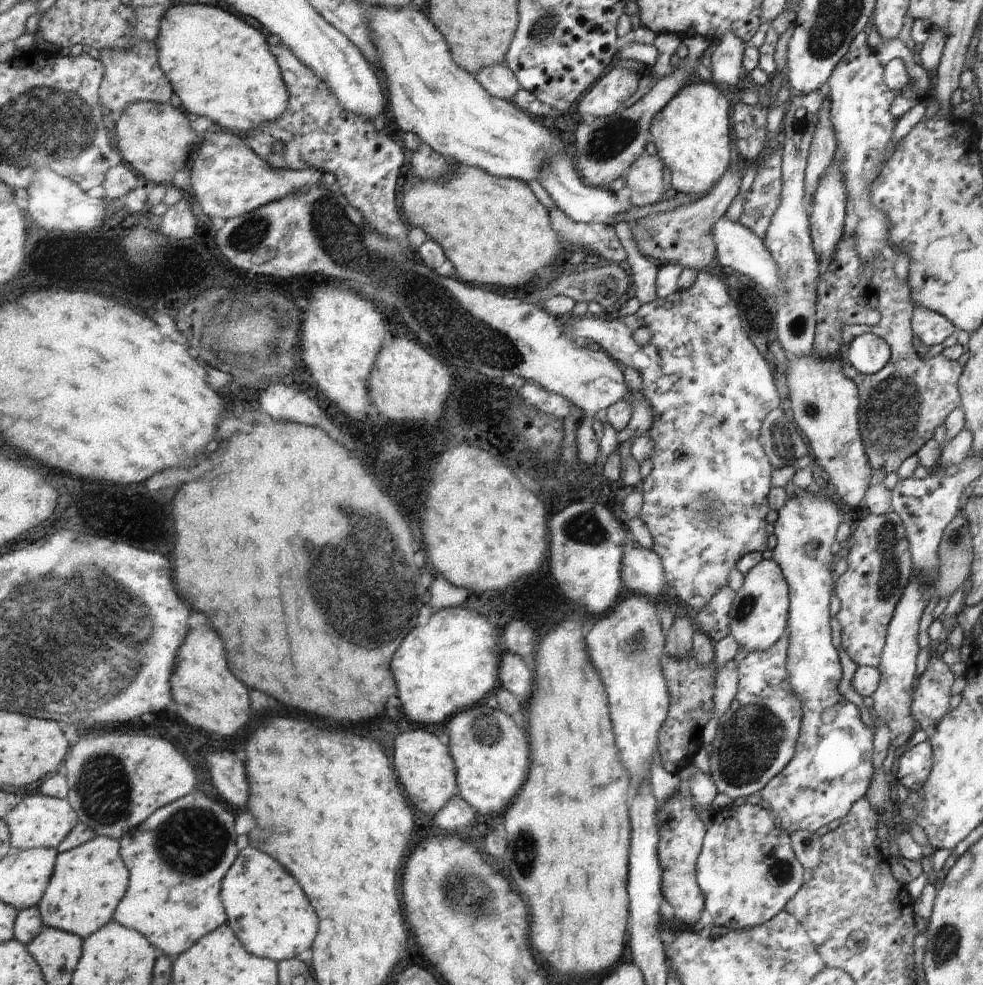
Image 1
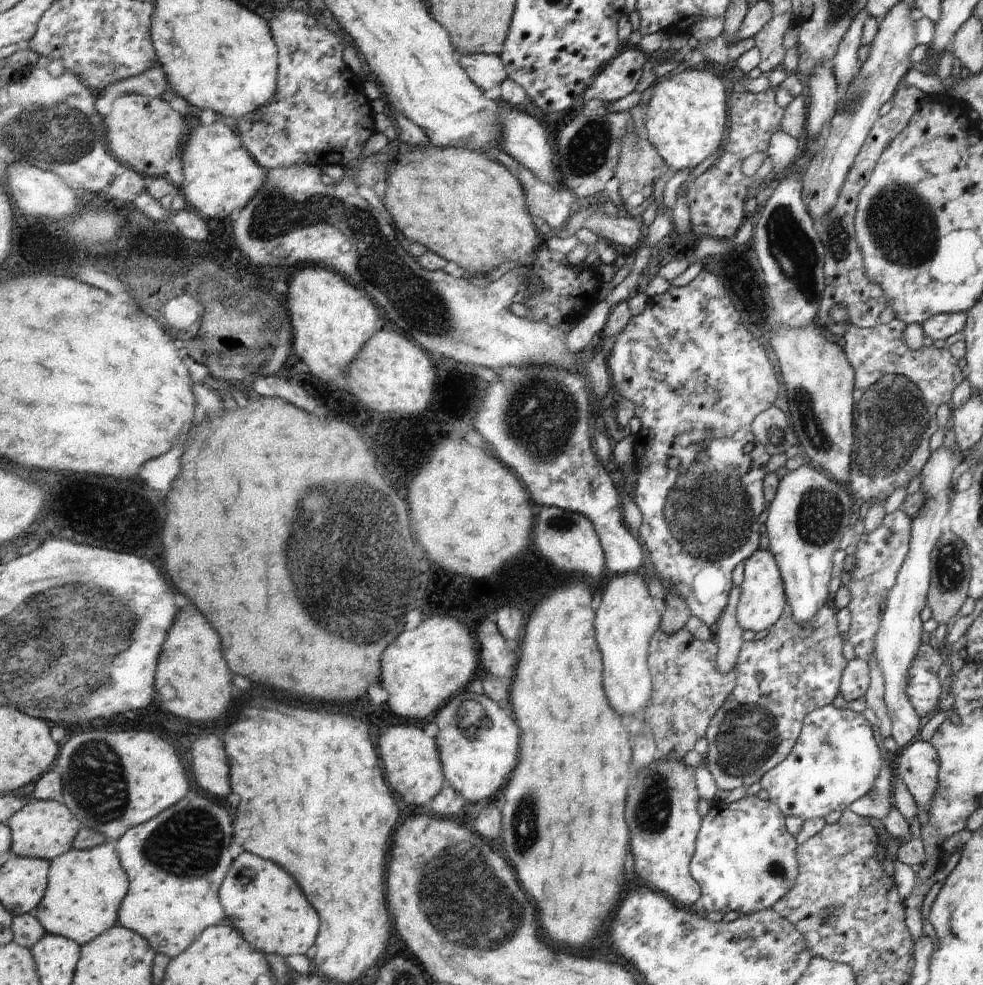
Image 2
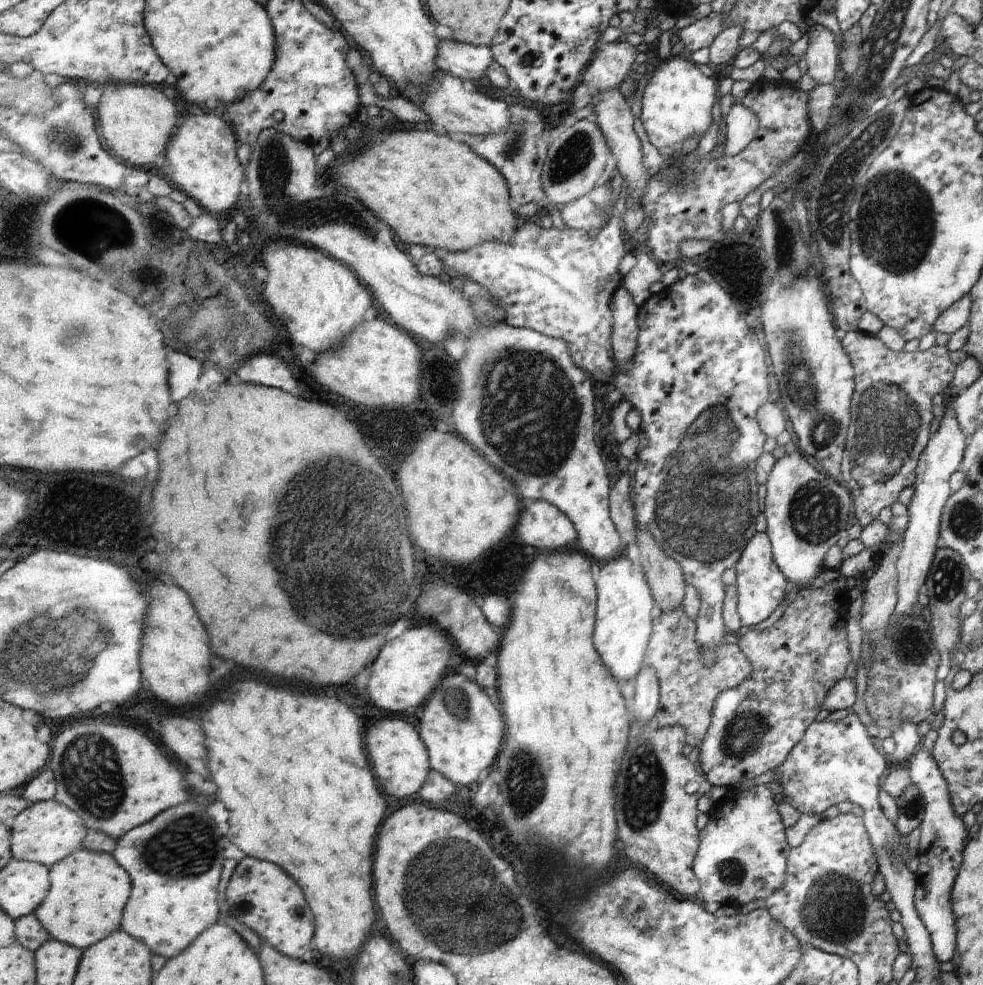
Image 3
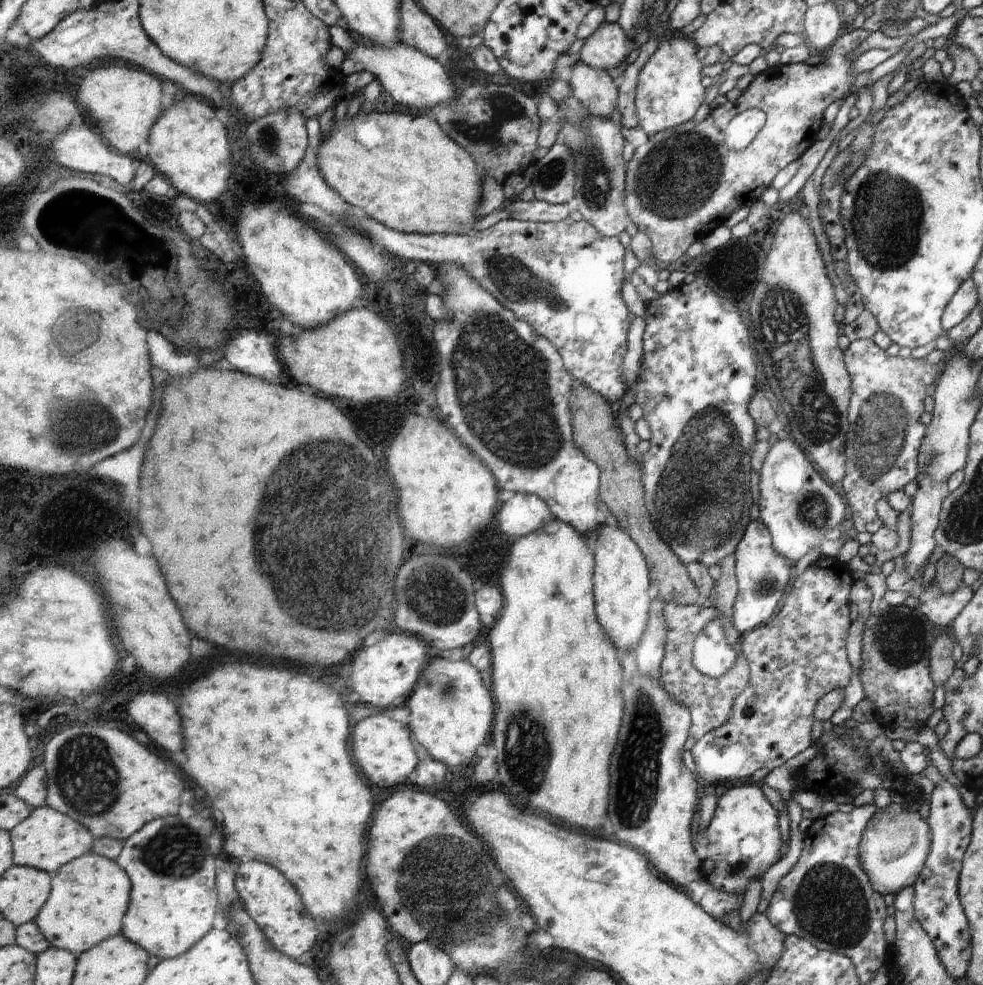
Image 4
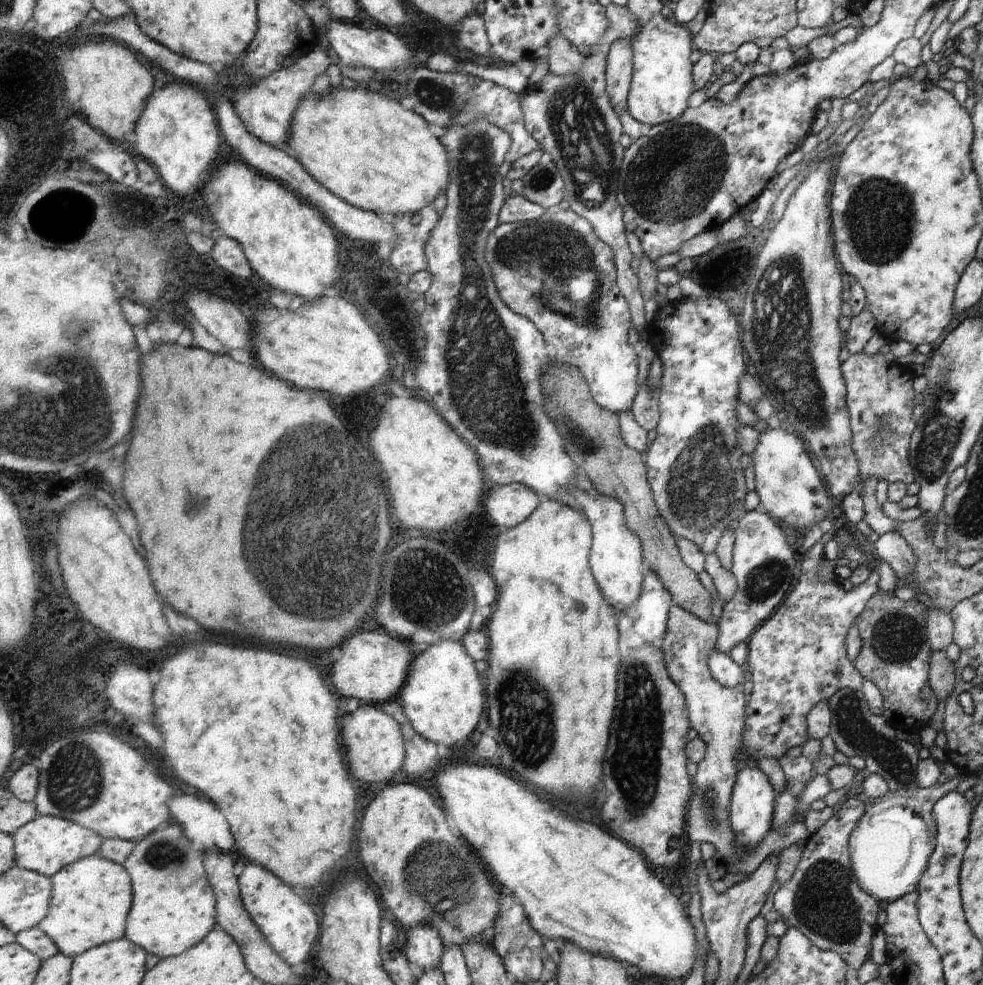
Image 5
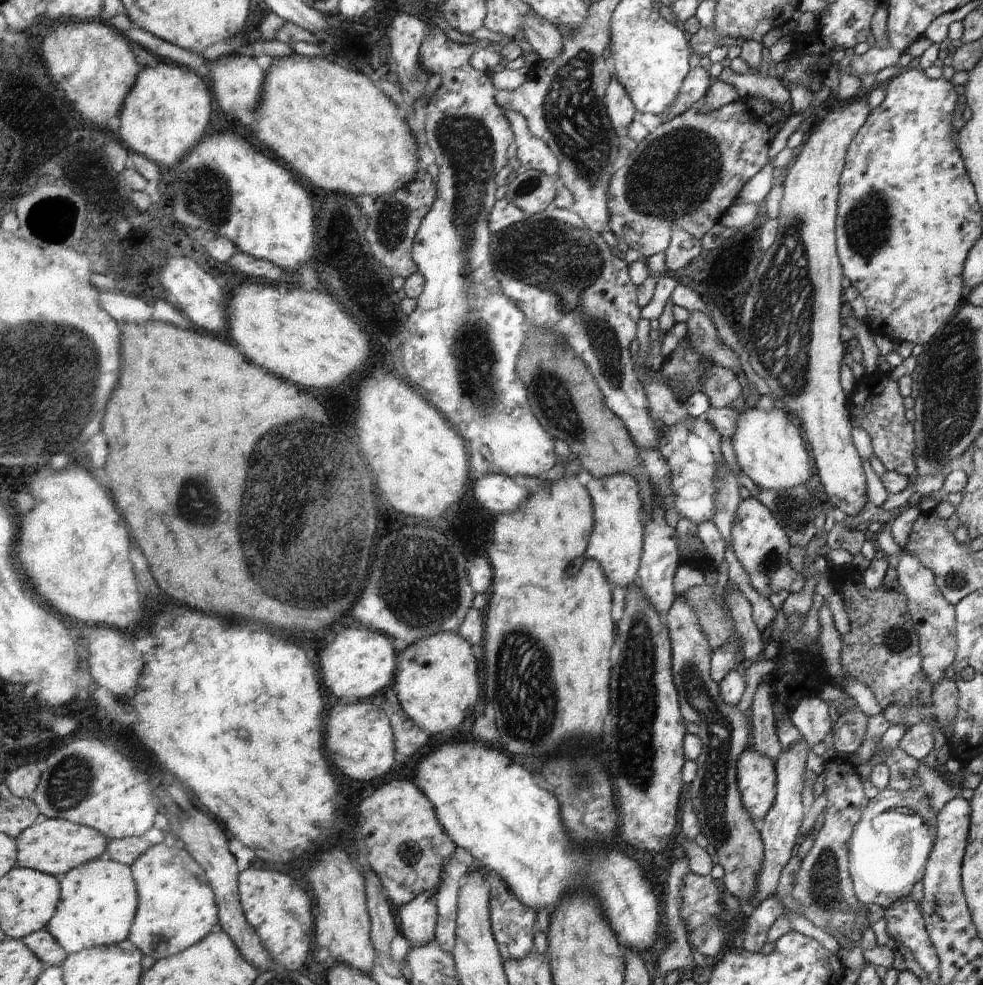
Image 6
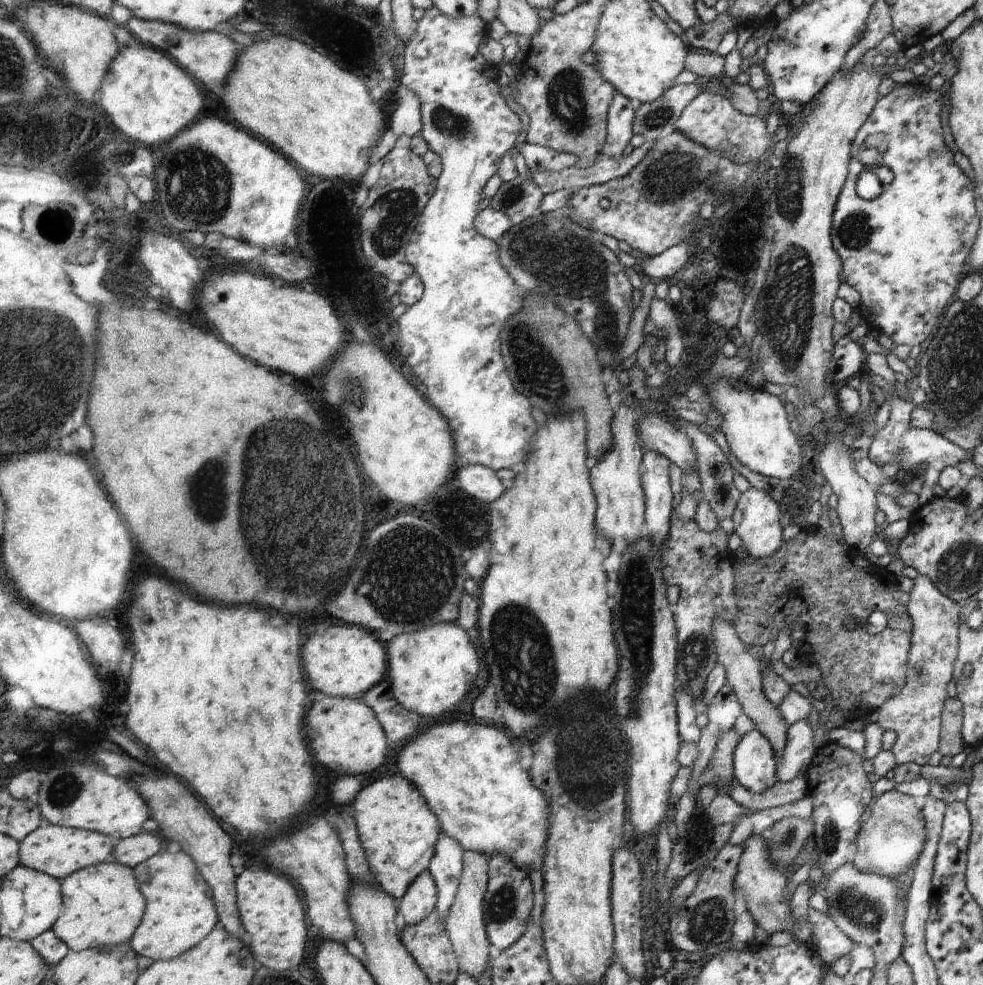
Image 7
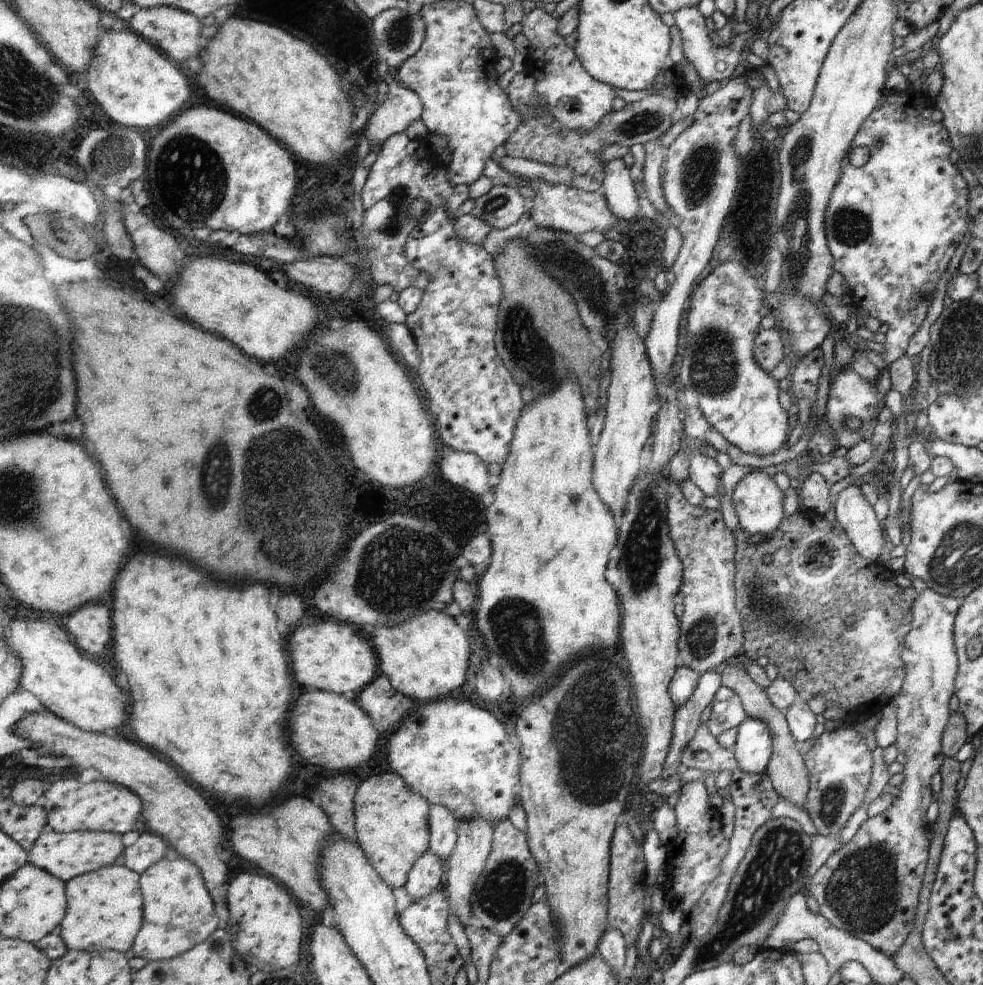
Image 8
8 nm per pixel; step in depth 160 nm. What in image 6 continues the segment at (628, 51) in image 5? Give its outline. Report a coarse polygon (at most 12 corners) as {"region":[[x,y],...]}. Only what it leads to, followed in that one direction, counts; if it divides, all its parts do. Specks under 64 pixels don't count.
{"region":[[620,79],[606,102],[618,136],[629,136],[639,110]]}

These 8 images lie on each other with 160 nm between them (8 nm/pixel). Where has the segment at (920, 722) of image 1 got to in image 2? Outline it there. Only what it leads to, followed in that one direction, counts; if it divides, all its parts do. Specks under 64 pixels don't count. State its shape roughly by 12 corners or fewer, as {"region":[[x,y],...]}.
{"region":[[922,643],[905,691],[925,721],[940,703],[946,652]]}

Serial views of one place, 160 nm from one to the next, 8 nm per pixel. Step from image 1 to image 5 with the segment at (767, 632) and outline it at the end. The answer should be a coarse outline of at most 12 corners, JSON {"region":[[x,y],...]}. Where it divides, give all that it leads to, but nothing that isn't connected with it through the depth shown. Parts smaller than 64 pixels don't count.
{"region":[[736,522],[733,599],[716,648],[730,655],[782,602],[799,560],[779,524]]}

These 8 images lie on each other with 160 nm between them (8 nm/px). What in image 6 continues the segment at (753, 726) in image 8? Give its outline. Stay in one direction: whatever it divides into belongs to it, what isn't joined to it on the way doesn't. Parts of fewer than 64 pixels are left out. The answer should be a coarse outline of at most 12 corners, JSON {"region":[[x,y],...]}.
{"region":[[752,747],[737,760],[737,785],[753,820],[776,796],[775,763]]}

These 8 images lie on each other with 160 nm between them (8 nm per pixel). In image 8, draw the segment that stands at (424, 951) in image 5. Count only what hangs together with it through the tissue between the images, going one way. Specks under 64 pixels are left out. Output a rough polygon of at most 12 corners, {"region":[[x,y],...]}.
{"region":[[430,850],[406,886],[412,900],[445,887],[447,866]]}

